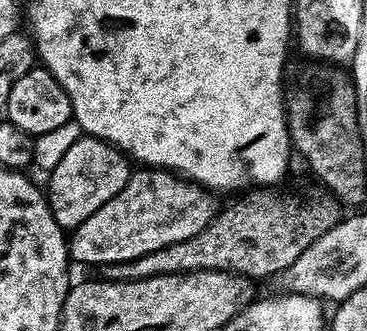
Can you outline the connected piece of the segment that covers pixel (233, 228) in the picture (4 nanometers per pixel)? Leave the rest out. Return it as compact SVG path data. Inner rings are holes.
M255 189L244 194L232 207L218 212L197 237L189 237L189 241L177 241L177 245L169 245L165 249L157 249L153 253L145 253L145 257L137 257L124 263L108 263L105 268L106 278L113 281L141 281L145 277L158 275L183 275L186 271L227 271L231 275L243 275L252 281L282 275L321 233L333 229L341 218L341 204L334 195L311 195L308 199L290 199L287 195L274 195L271 189Z

